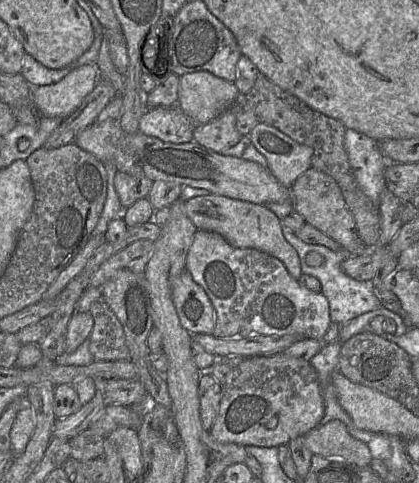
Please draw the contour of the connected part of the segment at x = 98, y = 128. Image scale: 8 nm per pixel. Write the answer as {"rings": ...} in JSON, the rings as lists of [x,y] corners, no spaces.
{"rings":[[[118,119],[95,121],[93,124],[81,130],[75,137],[74,142],[83,150],[91,153],[101,162],[112,162],[117,171],[135,176],[145,176],[150,180],[166,181],[208,190],[211,194],[228,197],[235,200],[246,201],[258,205],[284,202],[291,200],[291,188],[286,188],[278,182],[271,172],[261,165],[238,157],[225,156],[211,149],[205,148],[195,141],[187,143],[172,143],[162,141],[137,131],[136,133],[125,132]]]}

